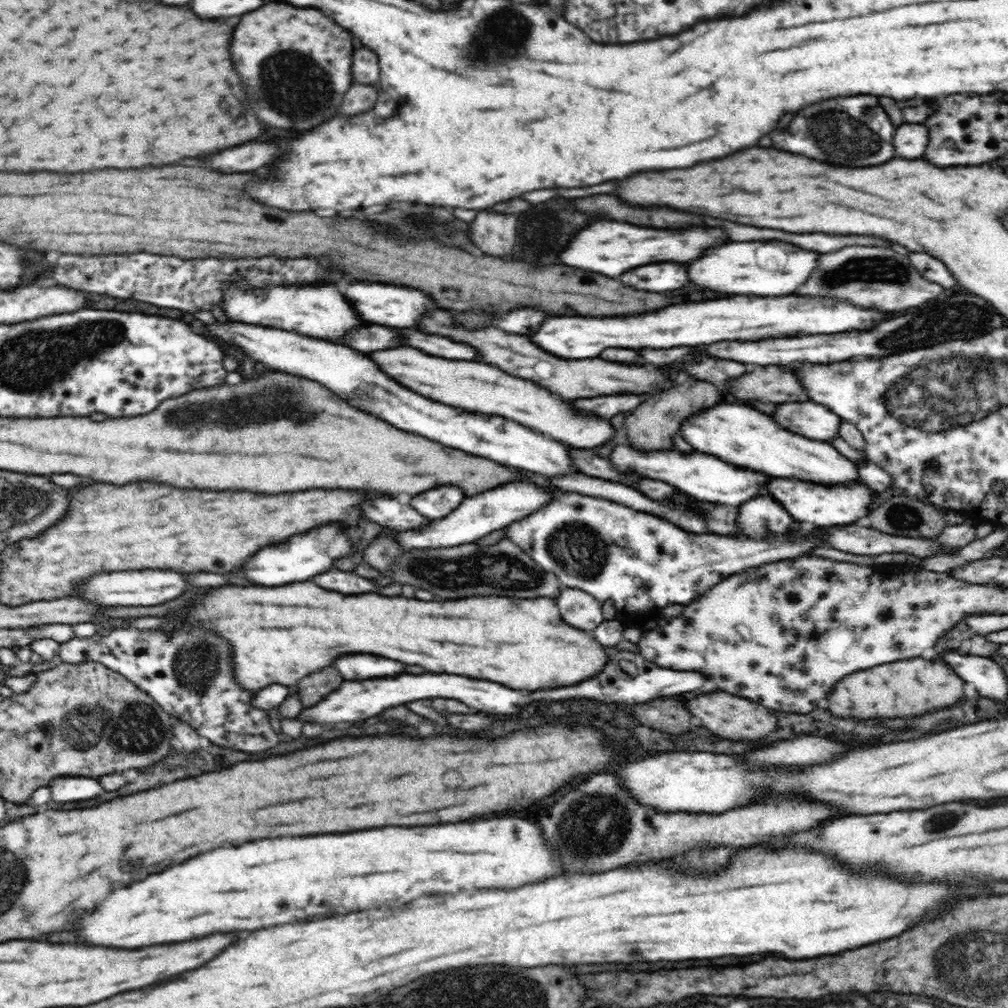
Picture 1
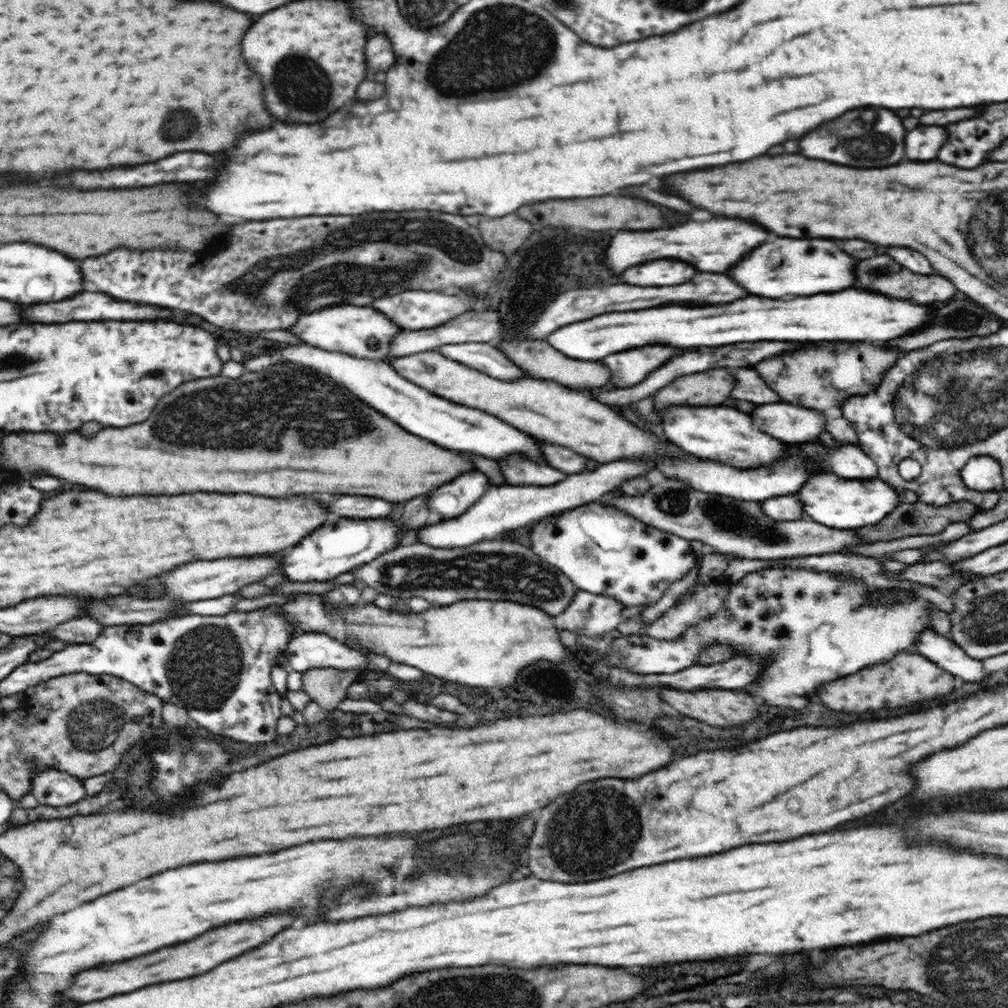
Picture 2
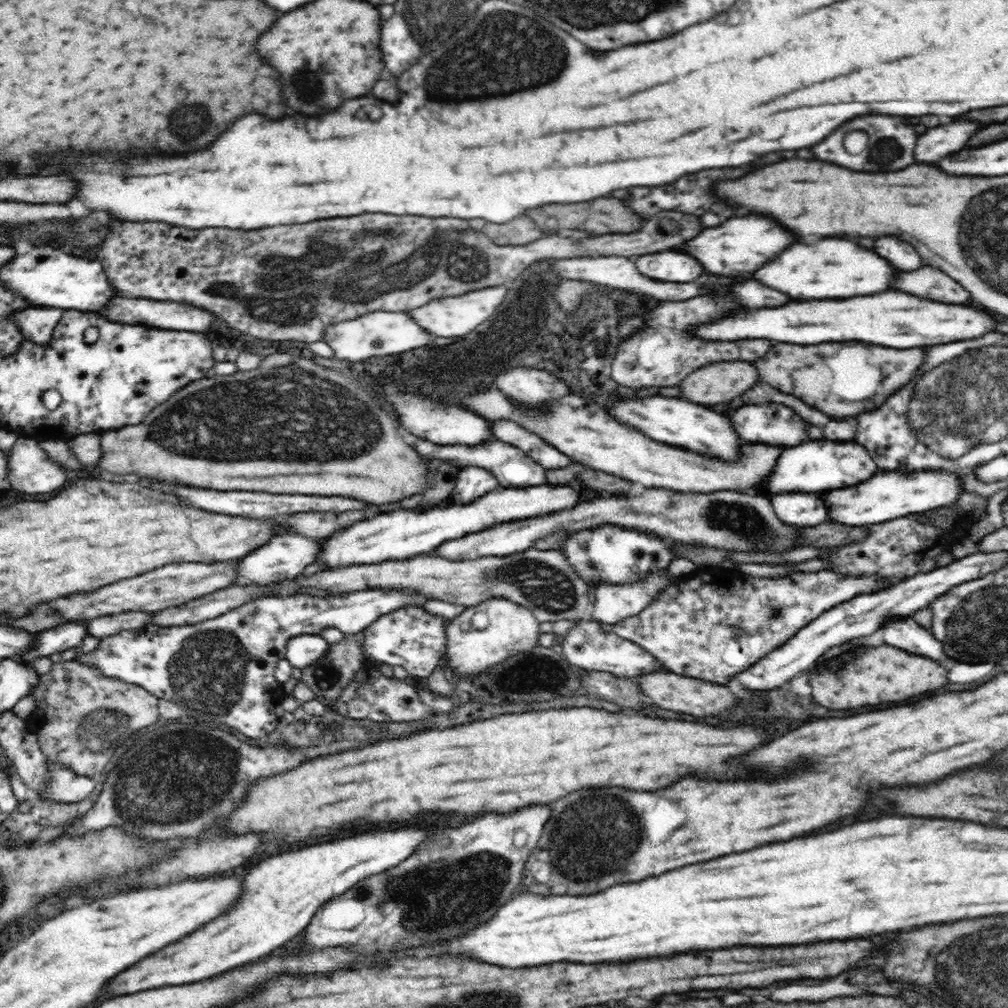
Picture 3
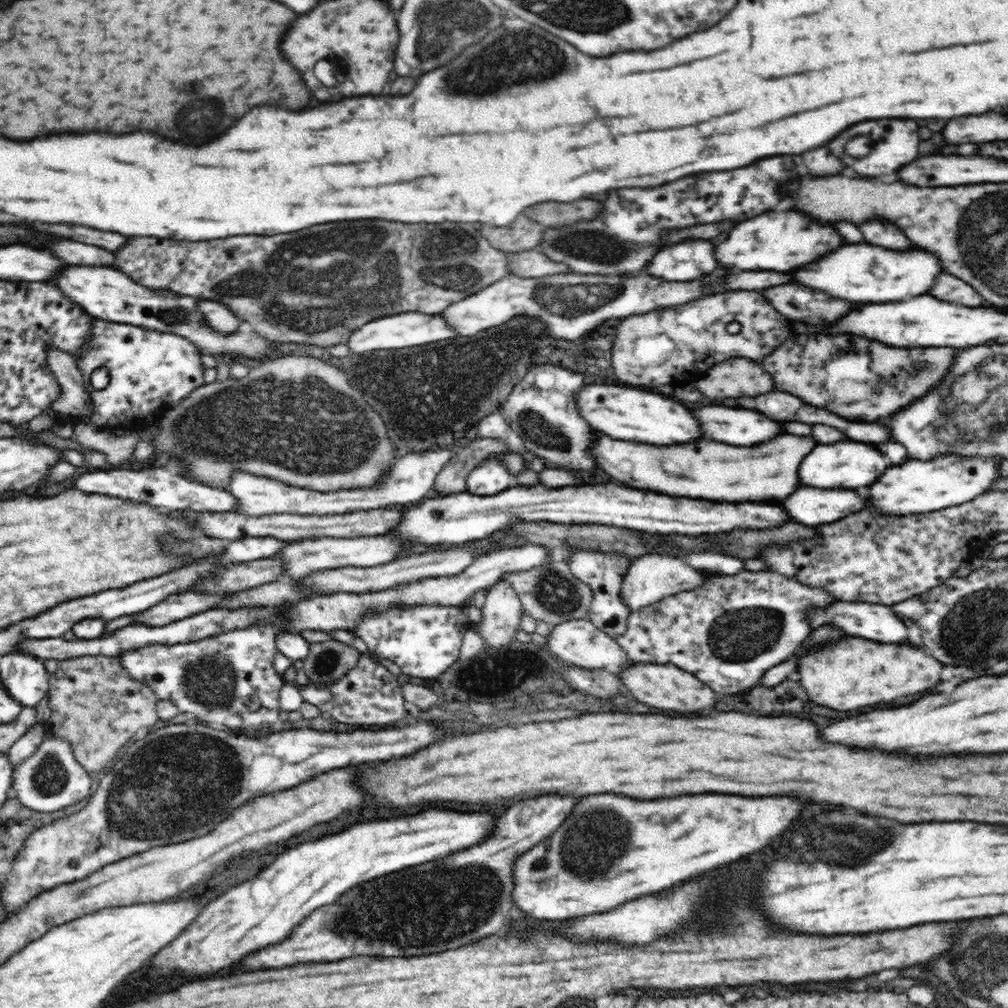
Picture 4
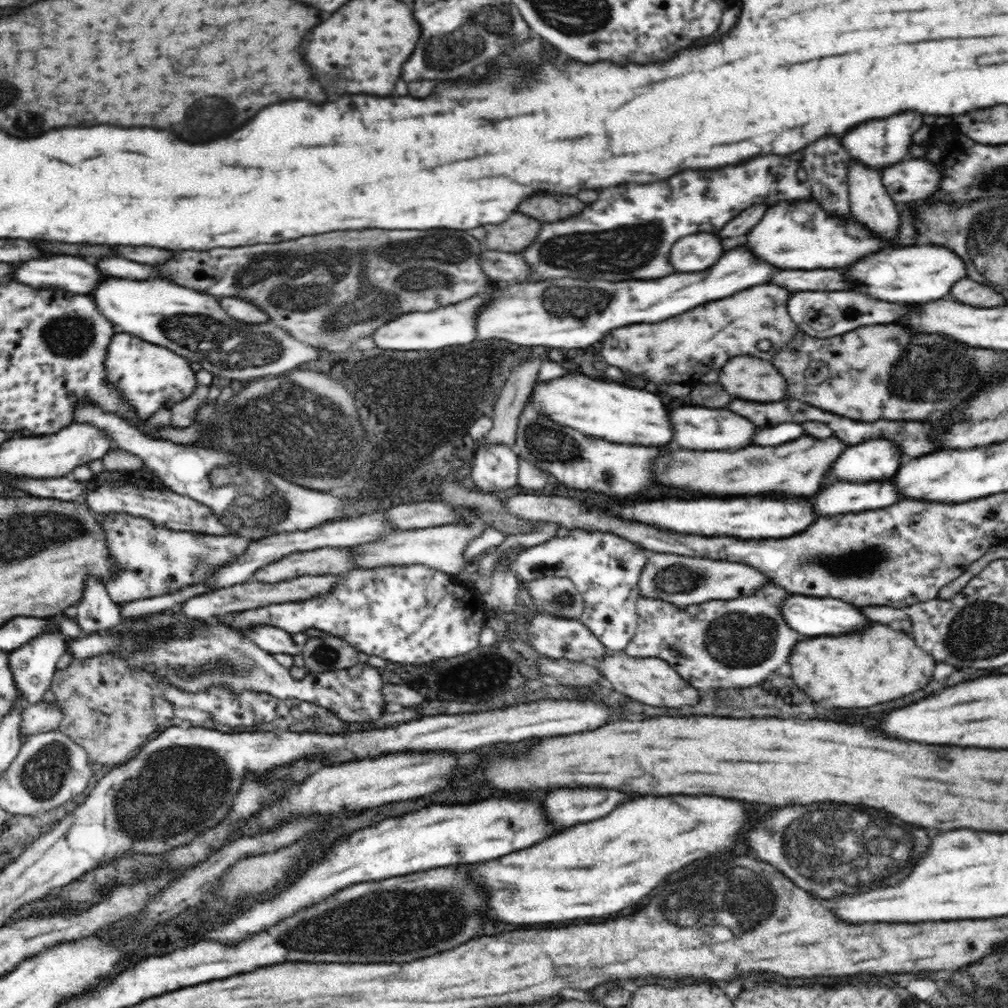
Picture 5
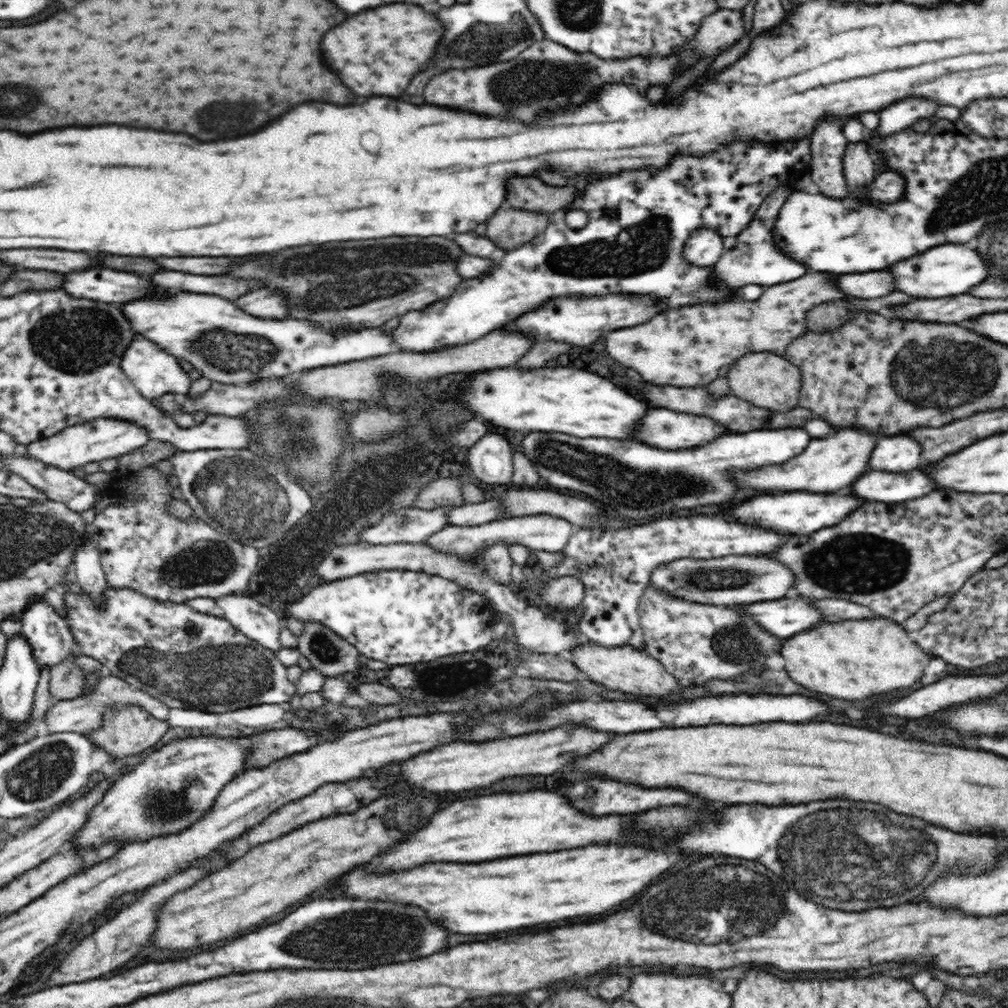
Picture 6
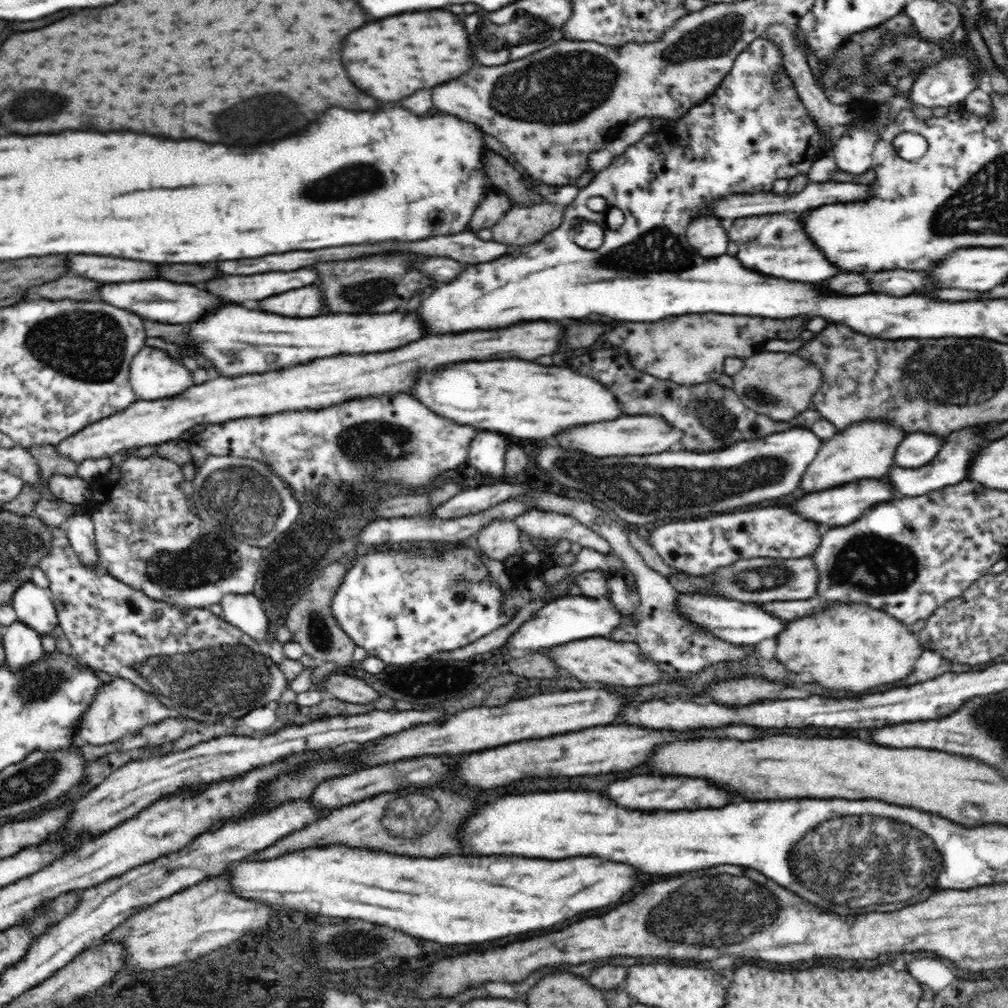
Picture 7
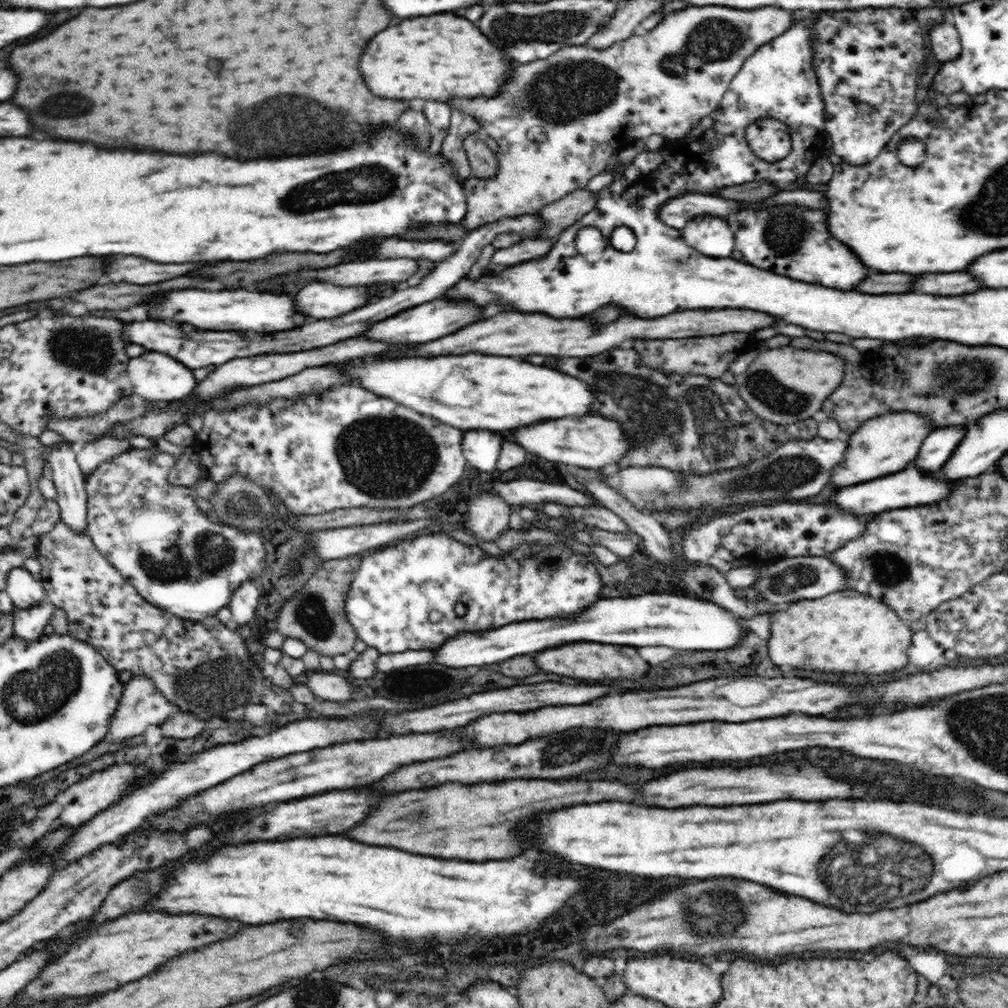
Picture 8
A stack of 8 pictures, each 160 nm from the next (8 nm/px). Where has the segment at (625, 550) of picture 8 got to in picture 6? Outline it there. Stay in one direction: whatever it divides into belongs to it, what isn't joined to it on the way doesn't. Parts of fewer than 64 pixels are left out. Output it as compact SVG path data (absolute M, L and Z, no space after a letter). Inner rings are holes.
M547 514L526 515L522 517L510 517L492 521L480 526L456 526L448 524L443 530L436 532L424 544L428 548L442 551L449 556L456 556L463 560L464 554L472 554L481 548L487 548L492 544L506 544L507 546L519 544L528 549L545 550L546 552L561 552L570 541L575 526L564 520Z

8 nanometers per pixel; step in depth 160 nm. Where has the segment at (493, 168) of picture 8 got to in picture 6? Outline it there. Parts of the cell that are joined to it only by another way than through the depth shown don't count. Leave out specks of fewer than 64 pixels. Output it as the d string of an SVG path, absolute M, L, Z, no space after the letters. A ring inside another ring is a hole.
M512 176L506 192L506 200L510 203L510 208L548 214L568 207L574 196L576 196L574 186L554 188L530 176Z

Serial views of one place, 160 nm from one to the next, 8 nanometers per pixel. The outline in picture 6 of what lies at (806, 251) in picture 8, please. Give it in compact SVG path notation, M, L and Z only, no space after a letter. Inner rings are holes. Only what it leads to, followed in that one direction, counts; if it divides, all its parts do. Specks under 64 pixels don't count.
M752 220L738 236L736 246L730 250L730 254L724 254L716 262L716 276L720 276L726 284L734 288L742 288L746 284L760 284L760 286L774 286L782 282L790 282L796 278L802 278L806 274L806 266L802 262L792 260L774 242L774 234L768 226L764 226L762 220Z

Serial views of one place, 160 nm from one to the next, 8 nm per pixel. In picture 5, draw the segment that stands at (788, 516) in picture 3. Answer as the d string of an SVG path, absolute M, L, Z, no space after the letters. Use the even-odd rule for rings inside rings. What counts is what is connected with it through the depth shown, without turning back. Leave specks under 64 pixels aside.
M894 480L882 482L836 482L820 490L812 502L820 516L834 516L846 512L864 512L886 508L900 501L900 494L894 486Z

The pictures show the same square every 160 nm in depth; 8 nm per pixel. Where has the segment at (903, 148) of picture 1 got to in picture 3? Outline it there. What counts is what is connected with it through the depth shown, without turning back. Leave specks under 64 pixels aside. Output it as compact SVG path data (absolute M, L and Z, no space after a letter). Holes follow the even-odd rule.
M954 120L946 126L936 126L918 138L914 156L918 162L936 162L952 152L958 152L984 126L972 120Z

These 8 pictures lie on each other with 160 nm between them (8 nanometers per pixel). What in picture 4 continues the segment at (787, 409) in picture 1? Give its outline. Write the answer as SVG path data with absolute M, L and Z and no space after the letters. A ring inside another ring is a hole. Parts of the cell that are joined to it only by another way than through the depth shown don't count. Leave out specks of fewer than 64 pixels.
M704 406L694 410L702 428L702 440L724 442L732 446L754 446L780 434L780 424L754 410L726 406Z

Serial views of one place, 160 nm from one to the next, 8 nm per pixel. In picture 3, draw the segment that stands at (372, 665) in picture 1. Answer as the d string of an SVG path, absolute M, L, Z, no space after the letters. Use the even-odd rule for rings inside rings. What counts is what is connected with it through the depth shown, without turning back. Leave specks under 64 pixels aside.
M303 634L290 638L285 650L285 659L293 668L306 668L319 660L329 649L329 641L318 634Z

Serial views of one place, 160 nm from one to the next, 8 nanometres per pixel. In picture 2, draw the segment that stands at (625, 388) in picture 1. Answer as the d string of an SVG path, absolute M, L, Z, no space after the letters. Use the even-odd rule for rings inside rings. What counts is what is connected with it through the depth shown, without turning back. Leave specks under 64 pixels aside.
M526 340L526 342L504 342L500 346L502 352L508 354L508 358L518 364L522 370L526 370L528 374L536 376L536 378L546 378L546 380L554 380L558 384L564 384L568 388L576 388L576 390L586 390L586 388L598 388L604 386L610 380L608 368L604 364L598 362L580 362L580 360L572 360L560 352L556 352L546 340Z

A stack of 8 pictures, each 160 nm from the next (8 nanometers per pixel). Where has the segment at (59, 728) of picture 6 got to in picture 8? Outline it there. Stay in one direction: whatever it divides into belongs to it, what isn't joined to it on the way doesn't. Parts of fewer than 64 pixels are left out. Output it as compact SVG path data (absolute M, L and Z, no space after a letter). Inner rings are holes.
M134 674L127 683L124 683L124 692L122 692L118 710L114 712L108 724L108 732L104 740L110 743L124 742L127 738L142 735L148 726L161 725L176 711L176 706L160 693L160 689L154 685L150 677Z

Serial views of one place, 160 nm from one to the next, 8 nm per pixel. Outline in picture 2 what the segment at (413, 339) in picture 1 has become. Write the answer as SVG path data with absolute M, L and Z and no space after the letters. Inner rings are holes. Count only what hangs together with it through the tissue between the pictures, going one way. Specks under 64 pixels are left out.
M456 344L456 346L442 346L440 352L446 358L458 360L470 368L476 368L492 378L498 380L520 380L532 378L530 374L522 372L510 358L504 358L502 352L490 344Z

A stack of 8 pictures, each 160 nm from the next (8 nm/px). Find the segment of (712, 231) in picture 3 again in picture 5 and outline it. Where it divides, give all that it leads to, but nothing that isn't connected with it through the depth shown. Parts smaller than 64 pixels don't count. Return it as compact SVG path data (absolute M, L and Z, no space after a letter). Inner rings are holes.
M796 200L796 202L778 202L768 208L760 224L746 236L748 248L782 270L816 270L816 268L850 268L854 262L890 248L906 248L918 244L918 232L914 230L914 218L910 206L900 210L900 230L894 240L882 240L872 234L868 228L852 222L850 216L826 214L814 202Z

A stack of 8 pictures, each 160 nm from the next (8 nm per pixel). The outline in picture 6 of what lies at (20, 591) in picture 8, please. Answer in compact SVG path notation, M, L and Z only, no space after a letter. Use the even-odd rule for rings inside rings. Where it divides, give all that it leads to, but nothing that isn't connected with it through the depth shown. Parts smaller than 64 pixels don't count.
M44 598L34 600L20 614L20 619L22 633L41 671L62 663L72 650L77 650L67 621Z

